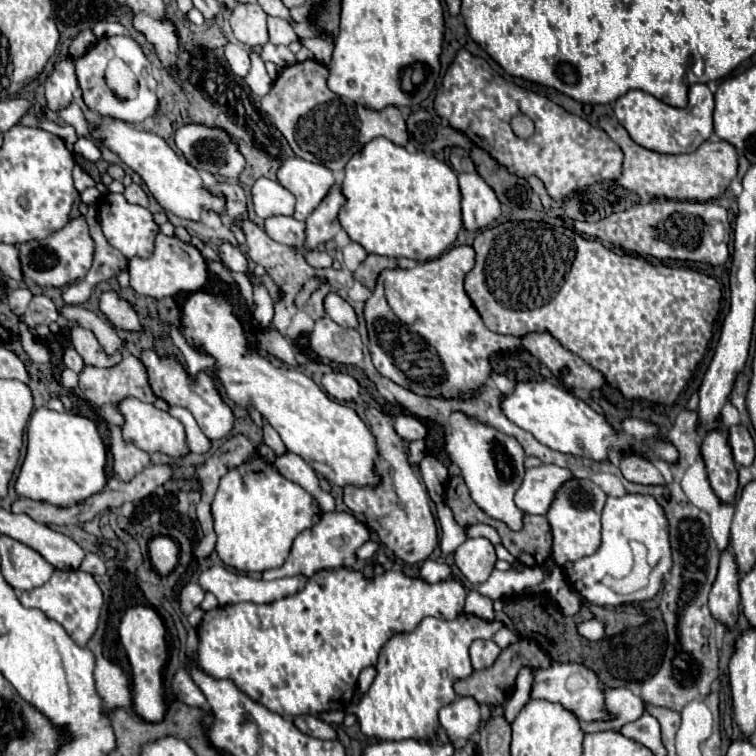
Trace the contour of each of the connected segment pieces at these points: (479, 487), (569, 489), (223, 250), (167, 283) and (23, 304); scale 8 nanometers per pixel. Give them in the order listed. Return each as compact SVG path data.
M452 412L448 418L446 452L450 460L456 462L462 470L462 478L476 506L484 510L490 518L502 520L510 530L520 530L524 512L514 504L514 494L520 488L526 472L526 456L520 442L478 418L466 416L464 412Z
M572 478L562 486L562 490L556 494L556 500L552 502L548 516L546 516L550 522L552 534L554 534L552 560L556 566L564 566L566 562L576 562L598 550L598 546L600 546L600 514L602 514L604 502L606 502L606 494L592 480Z
M224 242L224 244L220 244L218 254L220 254L220 258L224 260L224 264L228 264L234 272L246 272L246 270L248 270L246 258L244 258L244 254L240 252L240 248Z
M158 234L156 248L150 258L138 258L138 256L130 258L128 272L130 272L130 286L138 294L152 298L174 296L178 292L196 292L208 280L208 264L202 258L202 254L192 244L186 244L176 236L164 236L164 234Z
M18 288L18 290L10 292L10 296L8 296L8 306L10 306L10 310L12 310L16 316L22 316L22 314L26 312L30 300L32 300L32 292L30 292L28 288Z

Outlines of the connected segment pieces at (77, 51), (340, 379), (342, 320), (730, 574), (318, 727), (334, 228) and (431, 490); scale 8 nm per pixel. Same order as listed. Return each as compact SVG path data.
M82 30L82 32L72 40L72 44L70 44L70 58L72 58L72 60L80 58L94 42L96 42L94 32L92 32L92 30Z
M330 372L322 376L322 386L338 402L356 402L358 400L358 382L344 372Z
M330 292L324 300L324 306L326 306L326 314L340 326L344 328L358 328L358 320L356 320L356 314L354 314L354 308L342 300L340 296L336 296L334 292Z
M726 550L720 556L720 568L716 582L712 584L710 596L708 596L708 608L720 624L726 628L734 628L738 614L740 614L740 592L738 592L738 566L734 562L734 556Z
M296 716L294 718L294 724L308 736L314 736L314 738L320 738L320 740L336 740L338 734L336 730L326 724L324 720L316 718L316 716Z
M336 182L326 194L326 198L320 202L320 206L306 220L306 246L304 248L314 250L318 244L332 240L340 232L338 212L344 204L346 204L346 198L342 194L342 186Z
M424 456L422 462L418 464L420 466L420 474L422 474L422 480L428 488L428 494L434 502L442 502L444 498L444 482L448 482L448 470L442 462L438 462L436 458L432 456Z

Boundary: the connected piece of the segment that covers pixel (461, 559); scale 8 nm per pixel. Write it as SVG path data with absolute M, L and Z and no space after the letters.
M468 538L454 554L456 566L472 584L482 584L494 570L496 552L486 538Z

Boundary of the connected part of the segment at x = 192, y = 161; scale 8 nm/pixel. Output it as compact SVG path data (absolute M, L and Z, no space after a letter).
M184 124L176 130L176 148L182 152L184 160L198 172L218 174L226 180L234 180L246 166L246 158L240 154L238 146L232 142L224 128L210 128L206 124Z

